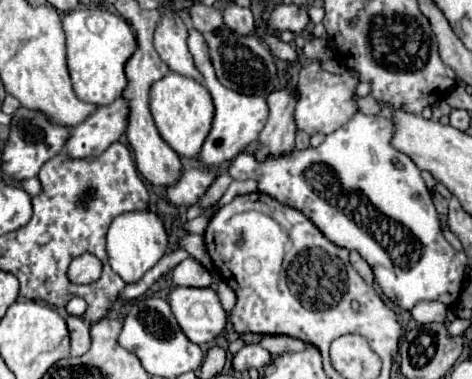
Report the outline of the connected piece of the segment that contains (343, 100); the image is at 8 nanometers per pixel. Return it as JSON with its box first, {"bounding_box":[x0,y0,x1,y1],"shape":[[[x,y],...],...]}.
{"bounding_box":[296,62,360,136],"shape":[[[310,62],[300,70],[298,78],[298,104],[296,104],[296,126],[298,130],[306,130],[310,136],[314,132],[330,134],[332,130],[338,130],[352,118],[352,114],[358,112],[358,104],[354,100],[356,86],[360,78],[356,78],[356,70],[346,70],[344,74],[328,74],[320,68],[320,62]]]}

